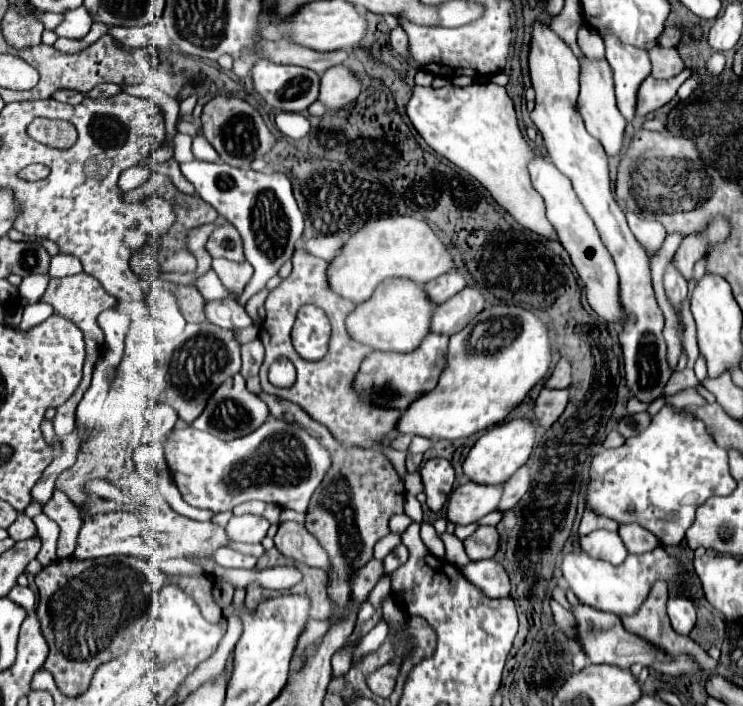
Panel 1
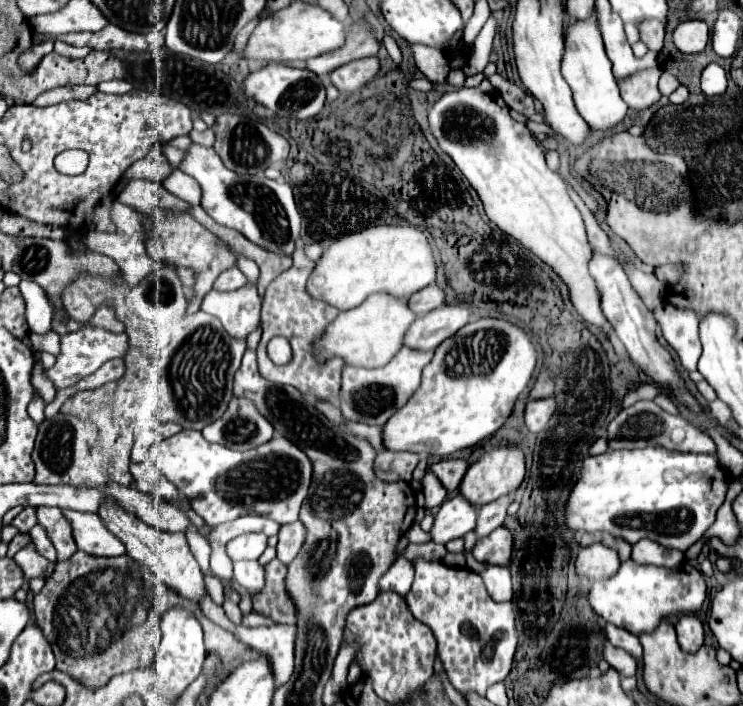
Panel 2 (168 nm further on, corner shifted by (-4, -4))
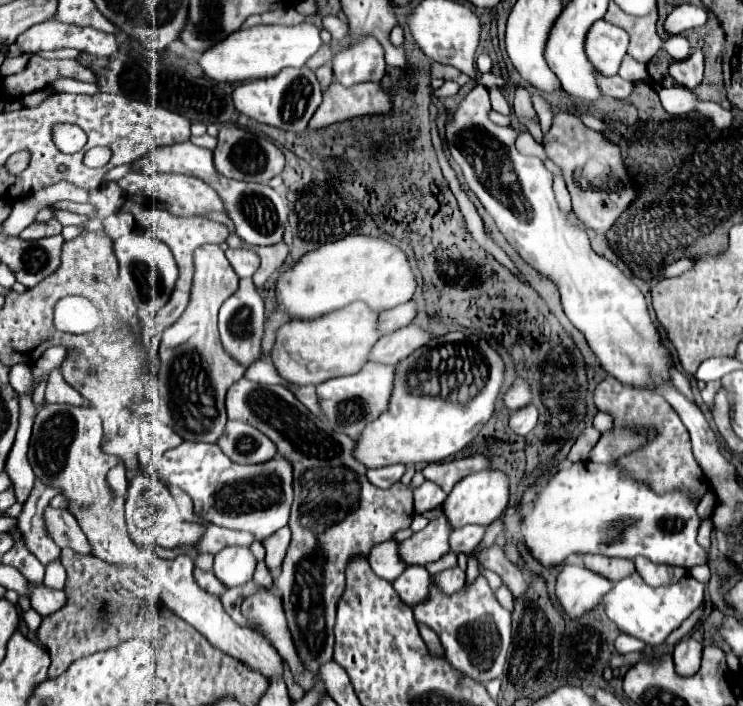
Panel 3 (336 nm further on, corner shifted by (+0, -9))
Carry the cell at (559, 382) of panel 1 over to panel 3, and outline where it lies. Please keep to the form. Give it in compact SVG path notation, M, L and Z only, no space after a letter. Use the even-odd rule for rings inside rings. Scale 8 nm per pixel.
M516 378L514 384L512 384L512 386L506 390L506 394L502 396L502 402L504 402L504 406L506 406L510 412L524 408L526 404L530 404L530 400L532 400L530 386L528 386L528 382L522 380L522 378Z

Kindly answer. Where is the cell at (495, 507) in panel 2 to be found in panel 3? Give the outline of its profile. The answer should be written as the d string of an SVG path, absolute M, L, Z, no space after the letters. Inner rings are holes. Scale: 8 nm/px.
M464 526L450 534L450 550L456 554L470 554L482 540L484 526Z

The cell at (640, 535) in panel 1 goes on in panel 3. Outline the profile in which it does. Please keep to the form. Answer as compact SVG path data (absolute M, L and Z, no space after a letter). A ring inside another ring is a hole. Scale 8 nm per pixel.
M638 556L634 562L636 562L636 572L642 576L642 580L648 586L666 586L666 582L676 582L678 578L686 576L684 568L654 564L654 562L650 562L648 558L642 558L642 556Z

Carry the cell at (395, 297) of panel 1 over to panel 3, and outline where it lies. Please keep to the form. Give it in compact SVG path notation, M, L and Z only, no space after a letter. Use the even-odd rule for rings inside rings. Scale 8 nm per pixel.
M354 302L346 308L324 314L316 320L294 320L278 328L274 350L270 360L276 366L278 374L292 384L318 386L324 380L354 374L362 368L368 358L370 348L380 338L376 330L378 314L372 312L366 304Z

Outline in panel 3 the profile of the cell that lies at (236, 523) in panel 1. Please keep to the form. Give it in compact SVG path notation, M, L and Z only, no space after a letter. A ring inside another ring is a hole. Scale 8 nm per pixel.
M230 546L216 554L212 572L218 576L218 580L226 588L234 588L234 586L242 586L242 584L250 582L254 568L256 568L256 560L254 560L250 548Z

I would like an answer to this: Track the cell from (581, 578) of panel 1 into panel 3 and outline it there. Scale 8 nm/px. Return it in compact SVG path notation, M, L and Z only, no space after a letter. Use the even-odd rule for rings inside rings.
M638 574L620 580L604 598L604 608L608 618L626 634L646 642L650 648L664 644L668 634L676 630L704 600L704 586L692 576L684 576L678 584L652 588L644 584Z

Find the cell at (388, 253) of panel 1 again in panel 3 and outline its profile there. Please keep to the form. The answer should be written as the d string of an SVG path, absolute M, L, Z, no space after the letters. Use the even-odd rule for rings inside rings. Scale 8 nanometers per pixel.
M346 236L306 252L274 286L280 310L292 318L318 318L356 300L366 302L374 312L404 304L416 290L416 278L406 254L396 244L370 236Z

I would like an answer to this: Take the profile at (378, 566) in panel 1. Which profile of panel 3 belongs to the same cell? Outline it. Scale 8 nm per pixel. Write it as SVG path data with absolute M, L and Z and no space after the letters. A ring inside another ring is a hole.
M408 566L392 584L394 584L394 590L398 592L398 596L410 608L414 608L418 602L426 602L430 574L424 566Z

